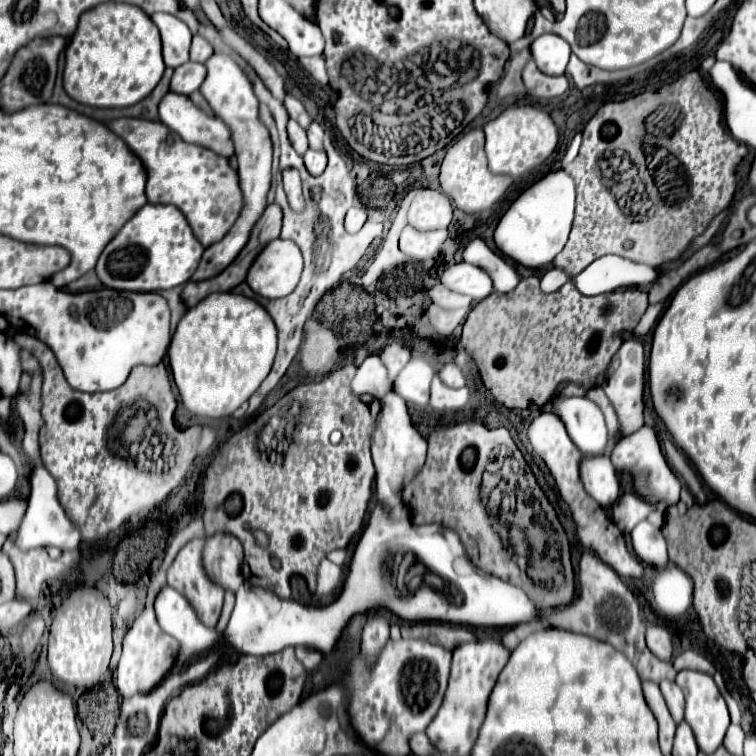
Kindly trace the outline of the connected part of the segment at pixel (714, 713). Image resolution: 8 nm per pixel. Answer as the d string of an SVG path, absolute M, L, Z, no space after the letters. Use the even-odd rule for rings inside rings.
M679 671L675 683L685 693L685 721L691 723L691 729L695 731L695 739L699 743L699 751L713 753L725 737L725 731L729 727L729 711L725 705L725 699L721 697L715 681L711 675L701 671Z

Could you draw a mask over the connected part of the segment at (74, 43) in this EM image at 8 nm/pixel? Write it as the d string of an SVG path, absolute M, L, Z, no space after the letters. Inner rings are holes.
M107 1L91 11L85 11L79 19L79 27L73 33L65 49L65 71L63 87L67 95L83 105L91 107L129 107L145 99L163 75L163 57L161 57L161 39L155 23L135 5Z

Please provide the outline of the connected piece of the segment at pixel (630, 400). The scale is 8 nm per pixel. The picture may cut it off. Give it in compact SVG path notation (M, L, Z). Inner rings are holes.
M631 337L627 341L623 341L621 349L615 353L615 357L611 359L607 373L605 373L605 383L603 383L603 391L607 393L611 405L615 407L617 419L619 419L619 431L621 437L627 437L635 431L639 431L639 427L643 427L643 389L645 389L645 353L643 353L643 345L639 343L637 337Z

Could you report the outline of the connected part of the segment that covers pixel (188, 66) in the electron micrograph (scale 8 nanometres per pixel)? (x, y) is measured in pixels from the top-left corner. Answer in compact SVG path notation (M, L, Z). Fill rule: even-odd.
M187 61L183 65L179 65L171 77L171 91L175 93L183 93L183 95L191 95L193 91L197 91L205 79L205 65L203 63L193 63Z

